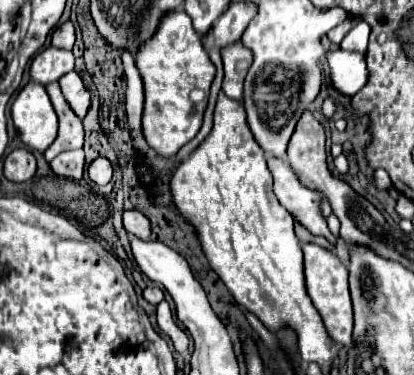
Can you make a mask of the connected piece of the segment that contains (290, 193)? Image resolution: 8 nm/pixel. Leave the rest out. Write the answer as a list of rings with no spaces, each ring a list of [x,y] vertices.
[[[268,156],[268,168],[274,176],[274,194],[280,200],[280,204],[298,220],[302,222],[312,234],[326,236],[332,244],[336,238],[330,234],[326,220],[320,214],[320,192],[308,192],[298,178],[294,176],[290,164],[286,160],[278,160]]]

